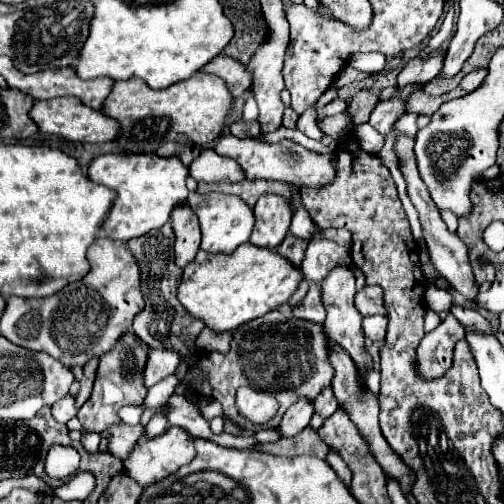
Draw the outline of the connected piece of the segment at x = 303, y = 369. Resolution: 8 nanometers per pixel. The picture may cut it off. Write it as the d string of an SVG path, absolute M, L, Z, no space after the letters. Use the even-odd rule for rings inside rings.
M279 311L267 313L251 323L241 325L233 331L233 341L229 353L205 353L201 357L201 367L209 375L211 397L221 403L223 413L229 409L229 419L247 431L271 429L281 421L281 415L299 399L315 401L315 397L331 385L333 365L329 363L331 345L329 335L325 333L321 323L311 323L303 319L293 319L291 315L283 315ZM239 387L253 387L255 391L273 395L279 401L279 413L275 419L263 425L253 425L243 421L235 407L235 391Z

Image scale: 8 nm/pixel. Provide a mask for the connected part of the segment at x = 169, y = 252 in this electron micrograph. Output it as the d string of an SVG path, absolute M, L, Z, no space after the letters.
M169 223L157 231L149 231L143 237L137 237L127 243L129 251L133 253L141 269L141 293L145 299L145 307L137 313L133 321L133 333L141 337L141 341L145 341L151 349L173 349L185 357L189 351L185 343L185 331L195 323L193 335L197 337L205 327L205 323L189 315L189 311L177 299L177 287L183 271L175 265L173 243L175 243L175 233Z

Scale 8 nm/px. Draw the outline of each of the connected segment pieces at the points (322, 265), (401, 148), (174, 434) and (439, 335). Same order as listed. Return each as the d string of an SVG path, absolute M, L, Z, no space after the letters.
M313 233L309 247L305 251L305 259L301 263L301 271L305 273L305 281L319 283L319 281L323 281L325 273L341 261L345 261L345 263L351 261L349 249L339 247L335 241L325 239L321 233Z
M397 133L397 139L395 139L395 155L399 159L399 169L405 177L405 183L407 183L407 193L419 213L419 221L421 221L421 227L423 227L423 239L425 239L425 245L427 245L427 251L429 251L429 257L431 257L431 263L435 265L435 269L463 295L467 297L473 305L477 301L477 295L479 295L479 285L475 281L475 275L471 271L471 265L469 265L469 257L467 257L467 249L465 245L461 243L461 239L455 235L455 233L449 233L437 207L433 205L433 199L429 197L429 191L425 189L425 183L421 181L419 177L419 171L417 171L417 163L415 163L415 153L413 153L413 145L415 145L415 139L405 135L405 133Z
M169 427L163 435L145 441L145 443L137 443L133 447L133 451L129 453L129 457L123 461L123 471L135 479L141 487L149 487L157 481L163 481L165 477L173 475L179 471L179 467L189 465L195 459L195 449L193 449L193 441L189 437L189 433L183 427Z
M449 313L435 331L423 337L417 349L417 367L421 369L421 375L437 379L449 371L449 365L453 363L453 347L463 337L463 325Z

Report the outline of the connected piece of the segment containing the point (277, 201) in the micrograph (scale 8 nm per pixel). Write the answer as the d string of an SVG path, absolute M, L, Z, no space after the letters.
M263 195L255 207L255 229L251 235L251 243L261 247L277 247L291 225L293 207L281 195Z

